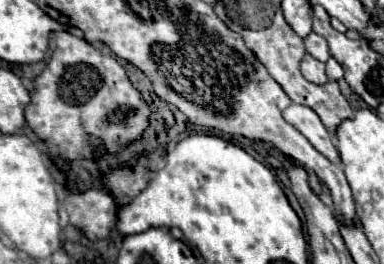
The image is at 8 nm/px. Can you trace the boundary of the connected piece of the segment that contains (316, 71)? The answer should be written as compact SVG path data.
M307 53L303 57L303 61L301 61L301 73L303 73L303 77L307 81L317 83L317 85L321 85L321 83L325 83L329 79L327 73L325 73L325 63L317 61L315 57L309 57Z

